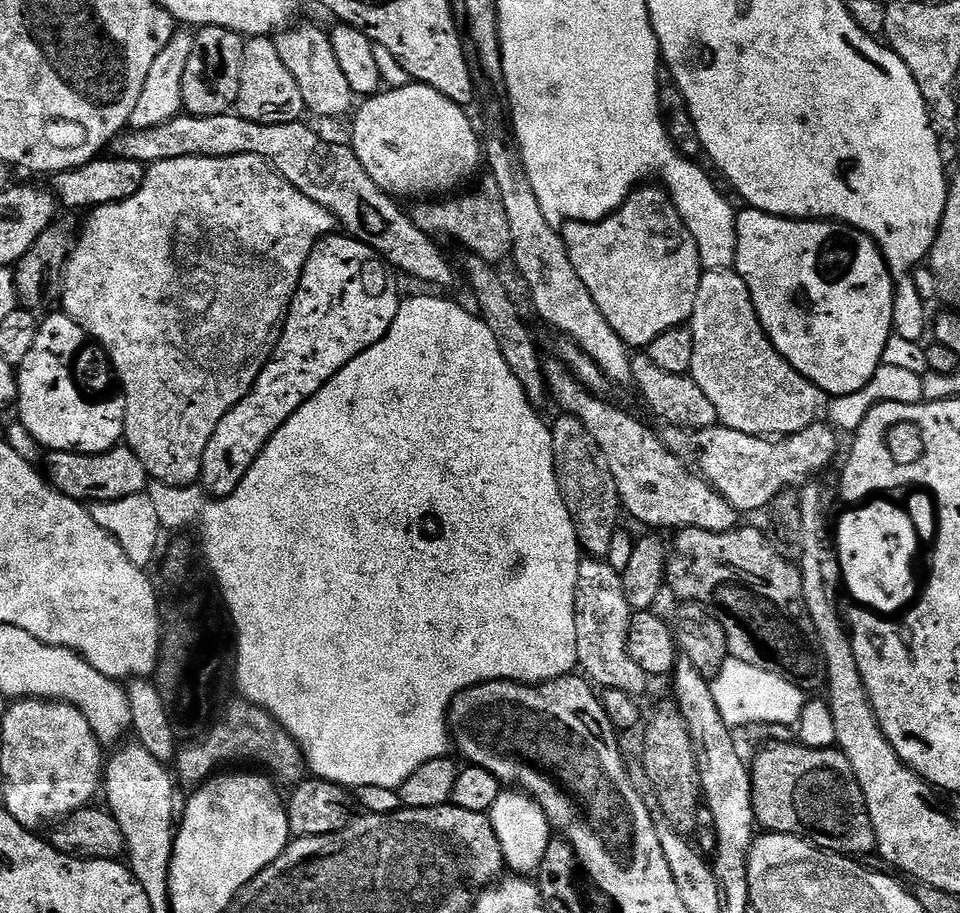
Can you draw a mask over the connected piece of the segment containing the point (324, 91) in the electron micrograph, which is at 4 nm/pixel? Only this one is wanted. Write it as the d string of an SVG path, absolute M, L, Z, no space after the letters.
M299 24L275 33L274 41L283 65L298 82L309 113L313 112L316 116L347 117L353 111L354 97L350 90L350 82L346 82L346 74L342 74L342 66L338 66L331 35L312 24Z

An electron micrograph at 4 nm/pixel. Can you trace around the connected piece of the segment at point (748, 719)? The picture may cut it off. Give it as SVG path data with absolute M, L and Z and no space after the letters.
M729 658L722 670L711 677L712 694L728 727L733 730L744 728L747 724L792 724L799 725L800 715L806 703L806 693L794 682L778 678L778 674L766 674L758 666L746 666L746 662Z

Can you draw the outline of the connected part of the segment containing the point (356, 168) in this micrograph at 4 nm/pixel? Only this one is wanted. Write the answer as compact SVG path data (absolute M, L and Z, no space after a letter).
M235 111L213 116L179 114L153 128L125 131L112 141L110 152L113 157L121 156L145 166L191 156L257 156L271 164L279 176L290 182L290 186L302 190L310 202L318 202L318 206L325 208L347 235L373 248L389 268L397 273L405 272L424 284L441 284L444 288L452 284L452 264L436 245L439 243L424 233L412 221L411 215L396 205L399 203L393 197L374 186L374 178L362 170L362 162L358 162L347 143L331 144L314 129L307 128L304 122L260 125Z

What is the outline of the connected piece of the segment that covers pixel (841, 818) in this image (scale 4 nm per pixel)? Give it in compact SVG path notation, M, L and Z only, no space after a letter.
M799 742L772 744L757 754L756 761L751 761L750 771L752 809L757 825L765 833L781 832L787 836L797 836L825 852L837 852L838 855L849 858L864 858L860 856L876 852L876 835L870 822L866 798L844 752L835 747L807 748Z

